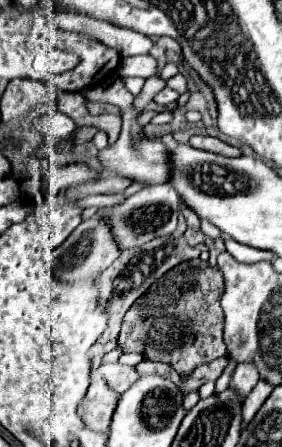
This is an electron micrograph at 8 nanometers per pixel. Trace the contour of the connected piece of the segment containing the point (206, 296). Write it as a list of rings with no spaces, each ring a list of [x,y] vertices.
[[[200,258],[174,266],[126,312],[116,349],[104,356],[104,363],[118,361],[123,352],[138,352],[146,360],[160,360],[180,374],[190,374],[194,368],[224,356],[224,312],[220,308],[222,292],[222,272]]]

